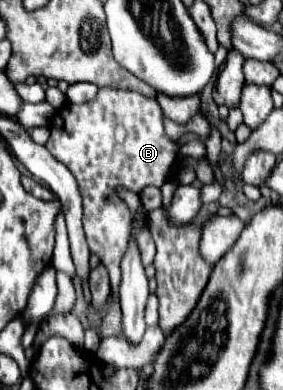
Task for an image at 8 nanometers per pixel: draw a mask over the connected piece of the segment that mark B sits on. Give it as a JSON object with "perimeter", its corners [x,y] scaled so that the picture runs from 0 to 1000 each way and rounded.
{"perimeter":[[[350,228],[329,259],[307,259],[293,269],[237,264],[180,300],[180,351],[159,377],[265,449],[279,469],[307,628],[322,649],[336,649],[378,685],[406,756],[385,803],[364,813],[350,859],[357,869],[406,859],[428,838],[428,797],[413,767],[428,710],[420,669],[449,638],[463,597],[463,541],[406,500],[406,479],[442,474],[477,495],[519,474],[569,479],[583,469],[583,444],[604,438],[604,428],[618,428],[618,413],[633,408],[625,372],[604,351],[583,346],[576,290],[548,254],[527,254],[477,233]]]}

